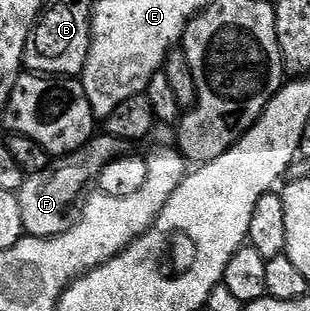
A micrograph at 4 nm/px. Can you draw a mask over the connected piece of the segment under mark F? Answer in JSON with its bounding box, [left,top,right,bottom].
[18,132,128,238]

